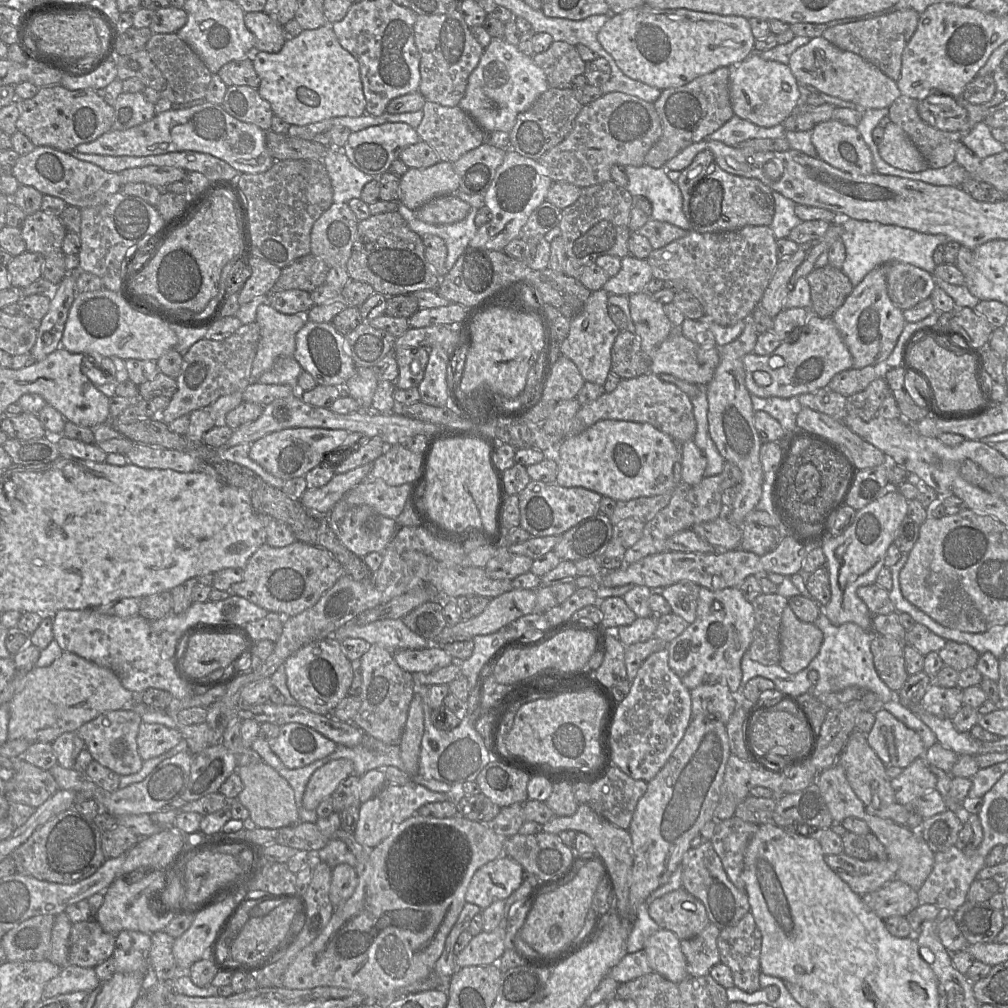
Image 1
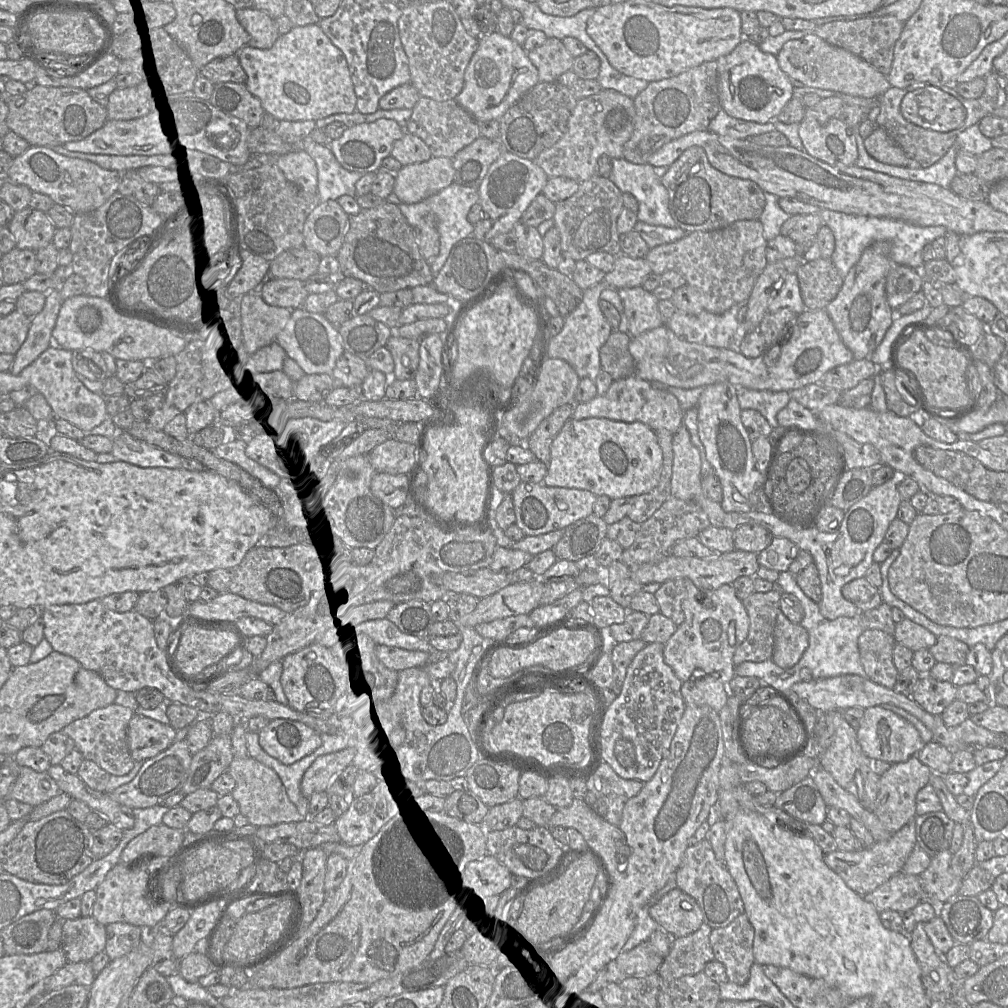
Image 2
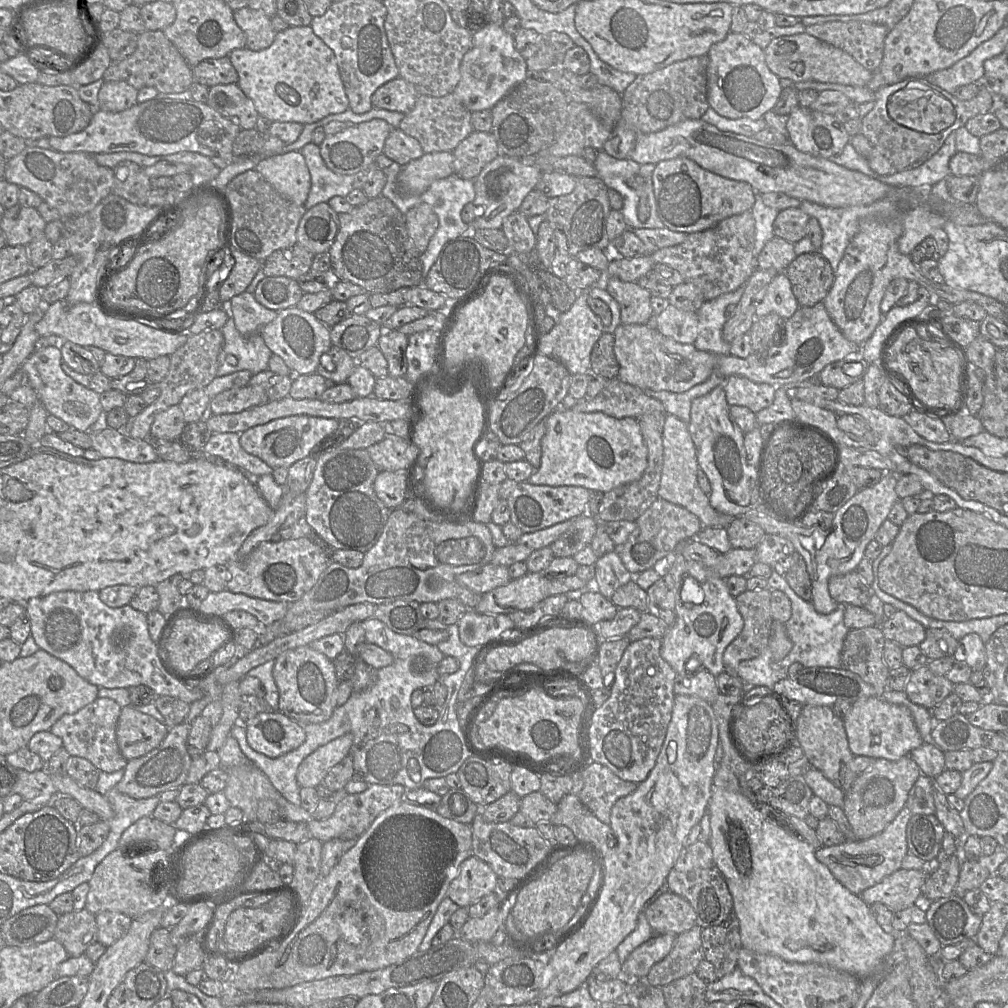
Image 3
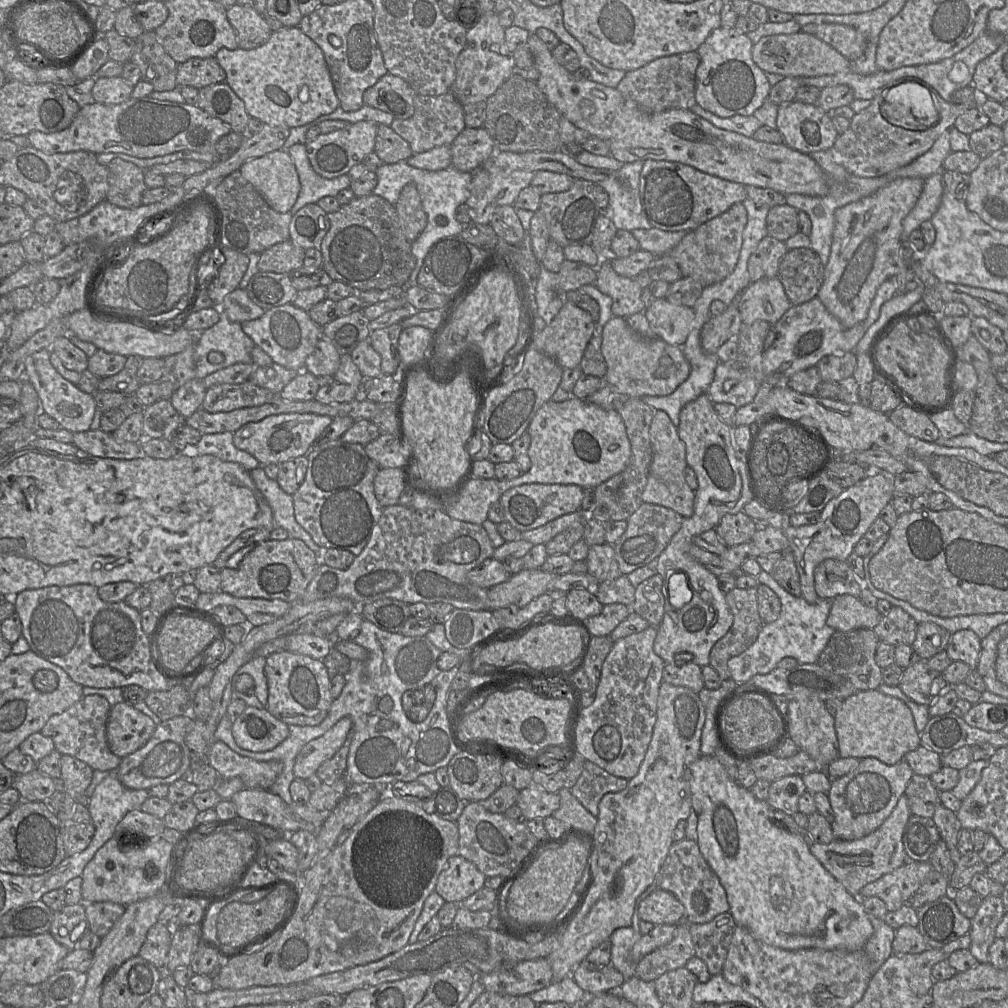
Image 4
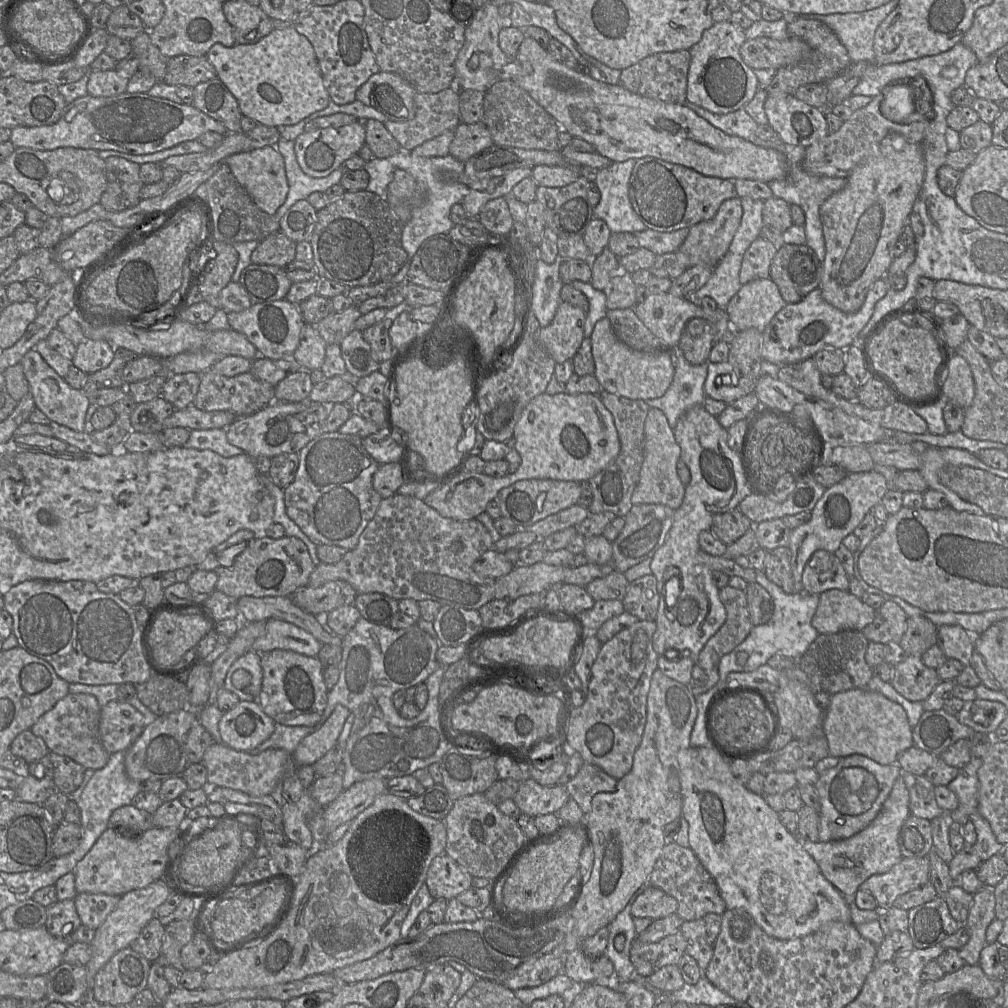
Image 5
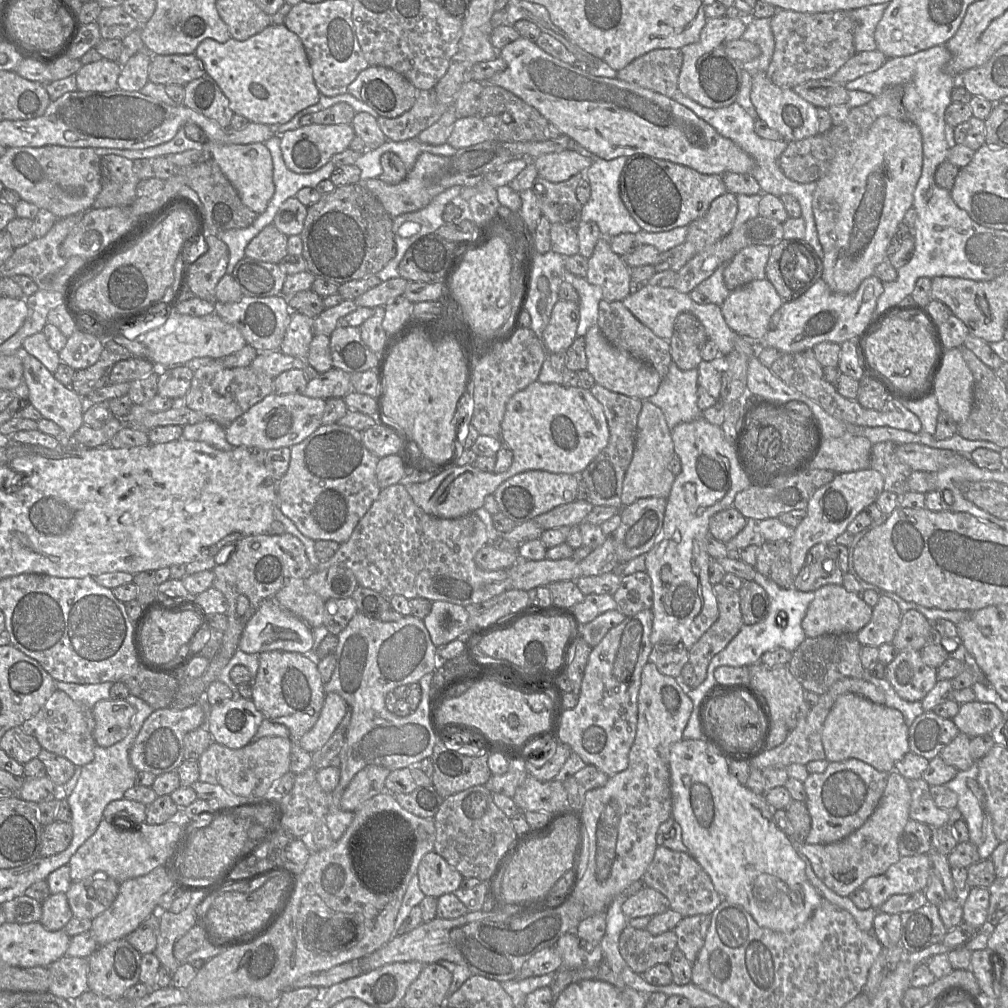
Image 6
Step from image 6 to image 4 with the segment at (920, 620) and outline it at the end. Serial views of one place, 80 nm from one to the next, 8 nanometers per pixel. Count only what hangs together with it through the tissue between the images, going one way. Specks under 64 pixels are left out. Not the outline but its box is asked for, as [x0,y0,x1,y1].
[911,622,951,660]

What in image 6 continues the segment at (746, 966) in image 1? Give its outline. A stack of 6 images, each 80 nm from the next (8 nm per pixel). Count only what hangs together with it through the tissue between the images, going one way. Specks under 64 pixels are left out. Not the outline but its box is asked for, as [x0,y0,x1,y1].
[673,914,711,963]

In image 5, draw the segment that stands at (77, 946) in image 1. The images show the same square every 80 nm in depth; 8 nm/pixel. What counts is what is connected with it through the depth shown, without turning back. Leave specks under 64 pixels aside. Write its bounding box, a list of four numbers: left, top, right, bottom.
[45,900,82,944]

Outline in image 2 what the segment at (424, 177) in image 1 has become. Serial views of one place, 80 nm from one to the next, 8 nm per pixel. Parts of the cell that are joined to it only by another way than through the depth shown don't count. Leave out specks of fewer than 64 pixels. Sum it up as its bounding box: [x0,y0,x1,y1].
[393,157,454,204]

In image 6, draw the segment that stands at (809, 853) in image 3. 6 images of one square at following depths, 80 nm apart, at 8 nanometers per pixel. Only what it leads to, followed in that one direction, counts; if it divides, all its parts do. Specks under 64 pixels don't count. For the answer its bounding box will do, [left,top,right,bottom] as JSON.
[670,739,822,932]

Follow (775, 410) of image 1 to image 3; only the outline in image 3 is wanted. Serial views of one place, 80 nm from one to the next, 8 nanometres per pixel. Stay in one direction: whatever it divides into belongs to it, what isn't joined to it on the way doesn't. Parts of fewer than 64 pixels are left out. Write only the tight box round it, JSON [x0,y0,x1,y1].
[720,376,776,413]

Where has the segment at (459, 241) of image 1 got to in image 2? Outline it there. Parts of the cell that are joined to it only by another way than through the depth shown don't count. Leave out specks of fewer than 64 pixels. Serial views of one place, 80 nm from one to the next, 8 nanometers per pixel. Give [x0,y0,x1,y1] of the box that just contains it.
[386,182,479,276]

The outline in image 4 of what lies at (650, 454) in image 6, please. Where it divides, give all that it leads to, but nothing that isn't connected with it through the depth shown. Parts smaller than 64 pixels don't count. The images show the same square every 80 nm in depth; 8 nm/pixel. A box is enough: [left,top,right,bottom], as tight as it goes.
[642,410,695,517]

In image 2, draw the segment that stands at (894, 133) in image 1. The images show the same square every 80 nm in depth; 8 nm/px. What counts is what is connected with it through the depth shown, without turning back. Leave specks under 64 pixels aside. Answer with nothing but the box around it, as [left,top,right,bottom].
[864,128,910,166]

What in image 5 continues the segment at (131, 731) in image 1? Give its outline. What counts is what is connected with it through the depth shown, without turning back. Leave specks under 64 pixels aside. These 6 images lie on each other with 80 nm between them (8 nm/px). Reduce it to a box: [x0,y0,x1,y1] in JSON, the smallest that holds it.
[30,693,110,770]

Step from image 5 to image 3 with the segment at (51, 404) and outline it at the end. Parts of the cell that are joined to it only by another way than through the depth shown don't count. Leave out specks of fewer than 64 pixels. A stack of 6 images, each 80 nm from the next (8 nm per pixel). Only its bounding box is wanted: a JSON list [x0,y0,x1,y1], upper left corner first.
[21,342,103,432]

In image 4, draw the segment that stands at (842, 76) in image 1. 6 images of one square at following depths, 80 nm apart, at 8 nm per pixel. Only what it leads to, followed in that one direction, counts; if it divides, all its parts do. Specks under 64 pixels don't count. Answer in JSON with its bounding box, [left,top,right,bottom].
[751,31,852,77]

